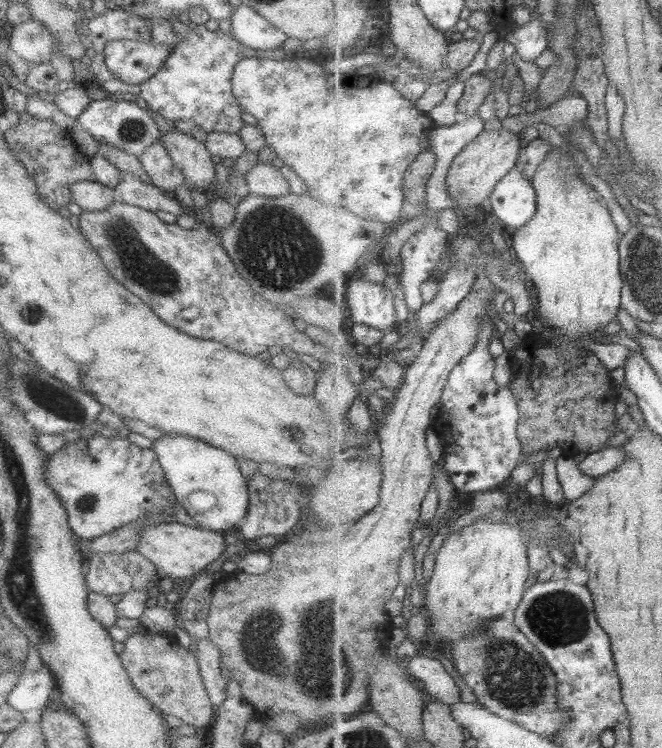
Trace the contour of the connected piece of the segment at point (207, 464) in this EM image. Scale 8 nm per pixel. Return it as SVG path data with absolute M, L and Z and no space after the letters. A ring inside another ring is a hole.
M166 435L154 440L152 450L156 453L163 468L168 484L175 495L175 500L181 504L191 518L200 527L214 532L239 529L250 506L249 486L236 462L236 457L229 452L210 446L200 439L188 435ZM194 492L210 492L216 496L216 505L210 512L196 510L190 504L190 496Z

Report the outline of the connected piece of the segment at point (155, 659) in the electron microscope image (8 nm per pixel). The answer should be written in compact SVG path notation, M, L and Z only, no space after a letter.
M147 631L130 635L124 647L119 656L132 685L165 716L176 716L184 725L207 731L215 706L207 694L193 650L180 646L173 636Z

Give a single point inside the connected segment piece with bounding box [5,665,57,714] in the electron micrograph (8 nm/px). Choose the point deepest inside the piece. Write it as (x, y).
(32, 691)

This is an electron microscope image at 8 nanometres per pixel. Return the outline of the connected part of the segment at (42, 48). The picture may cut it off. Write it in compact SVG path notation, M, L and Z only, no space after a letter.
M31 18L25 23L14 25L9 48L16 52L19 59L33 66L50 60L54 42L50 29Z

